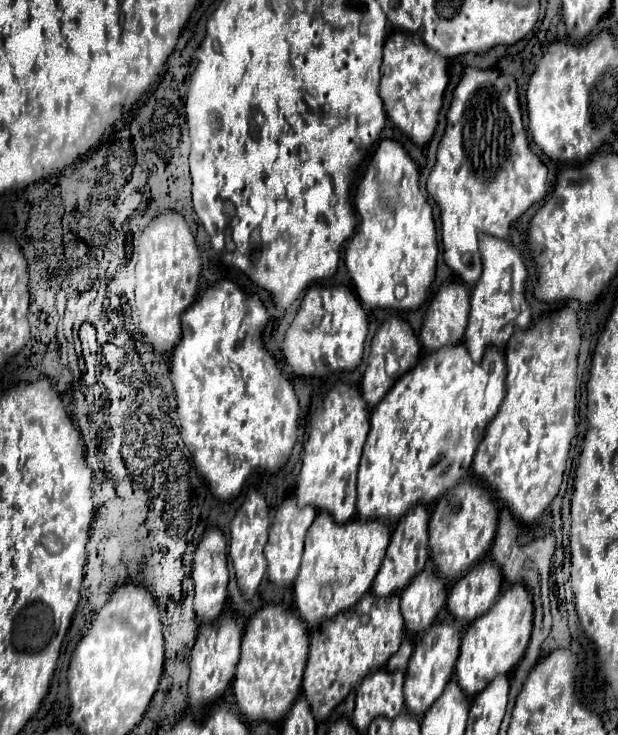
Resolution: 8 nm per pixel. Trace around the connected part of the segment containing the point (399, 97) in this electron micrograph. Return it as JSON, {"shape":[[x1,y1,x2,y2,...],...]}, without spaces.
{"shape":[[392,33,384,45,384,65,380,79,380,97,386,107,388,119,396,129,406,133,414,145,424,147,438,129,438,117,448,87,446,59,434,53,420,41,418,35]]}

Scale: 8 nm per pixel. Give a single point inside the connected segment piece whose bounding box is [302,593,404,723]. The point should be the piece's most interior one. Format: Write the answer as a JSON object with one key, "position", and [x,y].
{"position":[356,644]}

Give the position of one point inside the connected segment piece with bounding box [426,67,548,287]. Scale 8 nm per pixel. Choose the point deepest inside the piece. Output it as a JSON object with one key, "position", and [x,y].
{"position":[486,176]}

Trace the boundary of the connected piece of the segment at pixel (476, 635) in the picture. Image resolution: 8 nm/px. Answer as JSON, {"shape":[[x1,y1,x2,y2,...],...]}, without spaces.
{"shape":[[510,585,504,589,496,605,464,631,456,663,456,679,466,697,476,697,496,675,508,675,516,669,530,641,532,617,534,605,528,589,524,585]]}

